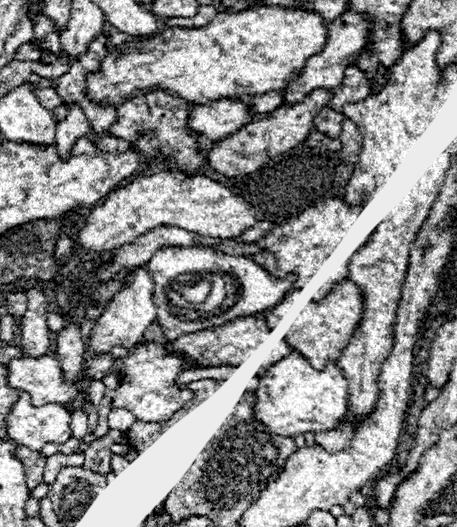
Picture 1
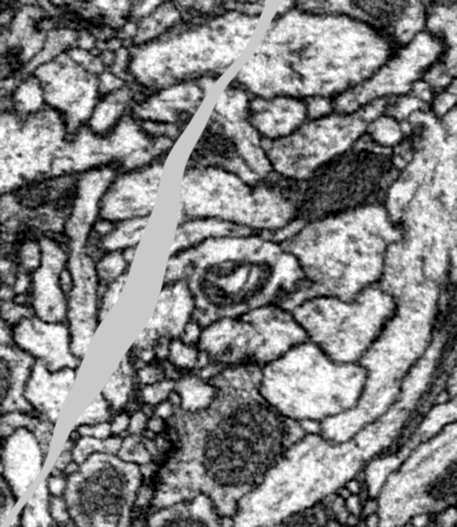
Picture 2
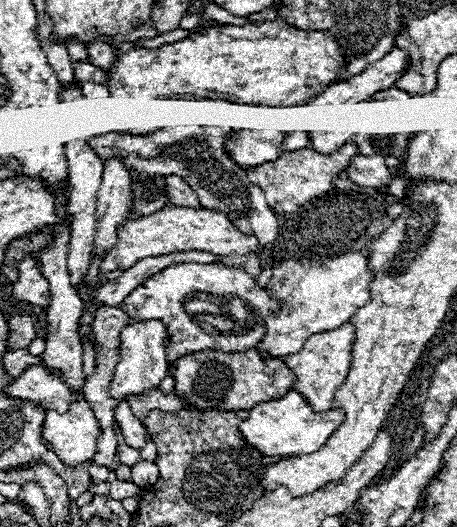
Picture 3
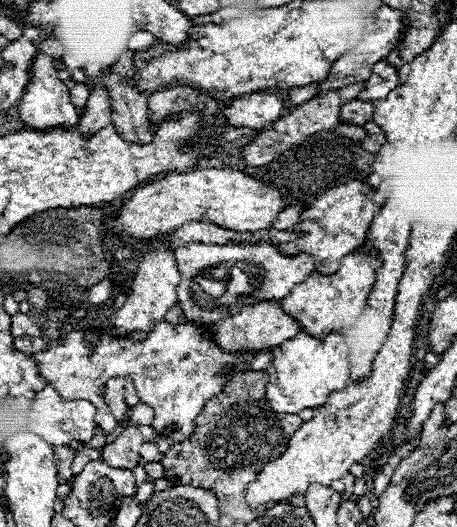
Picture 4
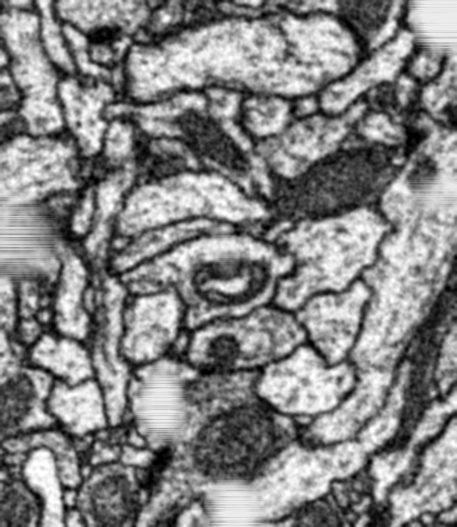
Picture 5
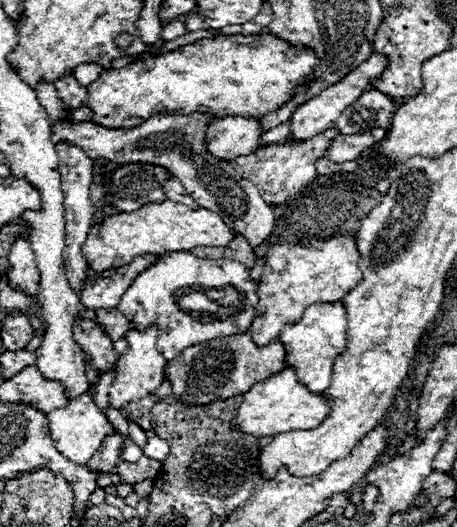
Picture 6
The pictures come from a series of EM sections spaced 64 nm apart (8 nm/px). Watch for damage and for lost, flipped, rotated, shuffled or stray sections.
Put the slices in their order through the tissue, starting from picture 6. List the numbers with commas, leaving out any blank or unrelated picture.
6, 3, 5, 2, 1, 4

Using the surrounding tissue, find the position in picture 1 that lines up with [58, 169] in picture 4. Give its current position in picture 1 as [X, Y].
[39, 178]

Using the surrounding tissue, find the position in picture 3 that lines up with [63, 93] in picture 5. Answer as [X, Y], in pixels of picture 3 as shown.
[57, 92]

